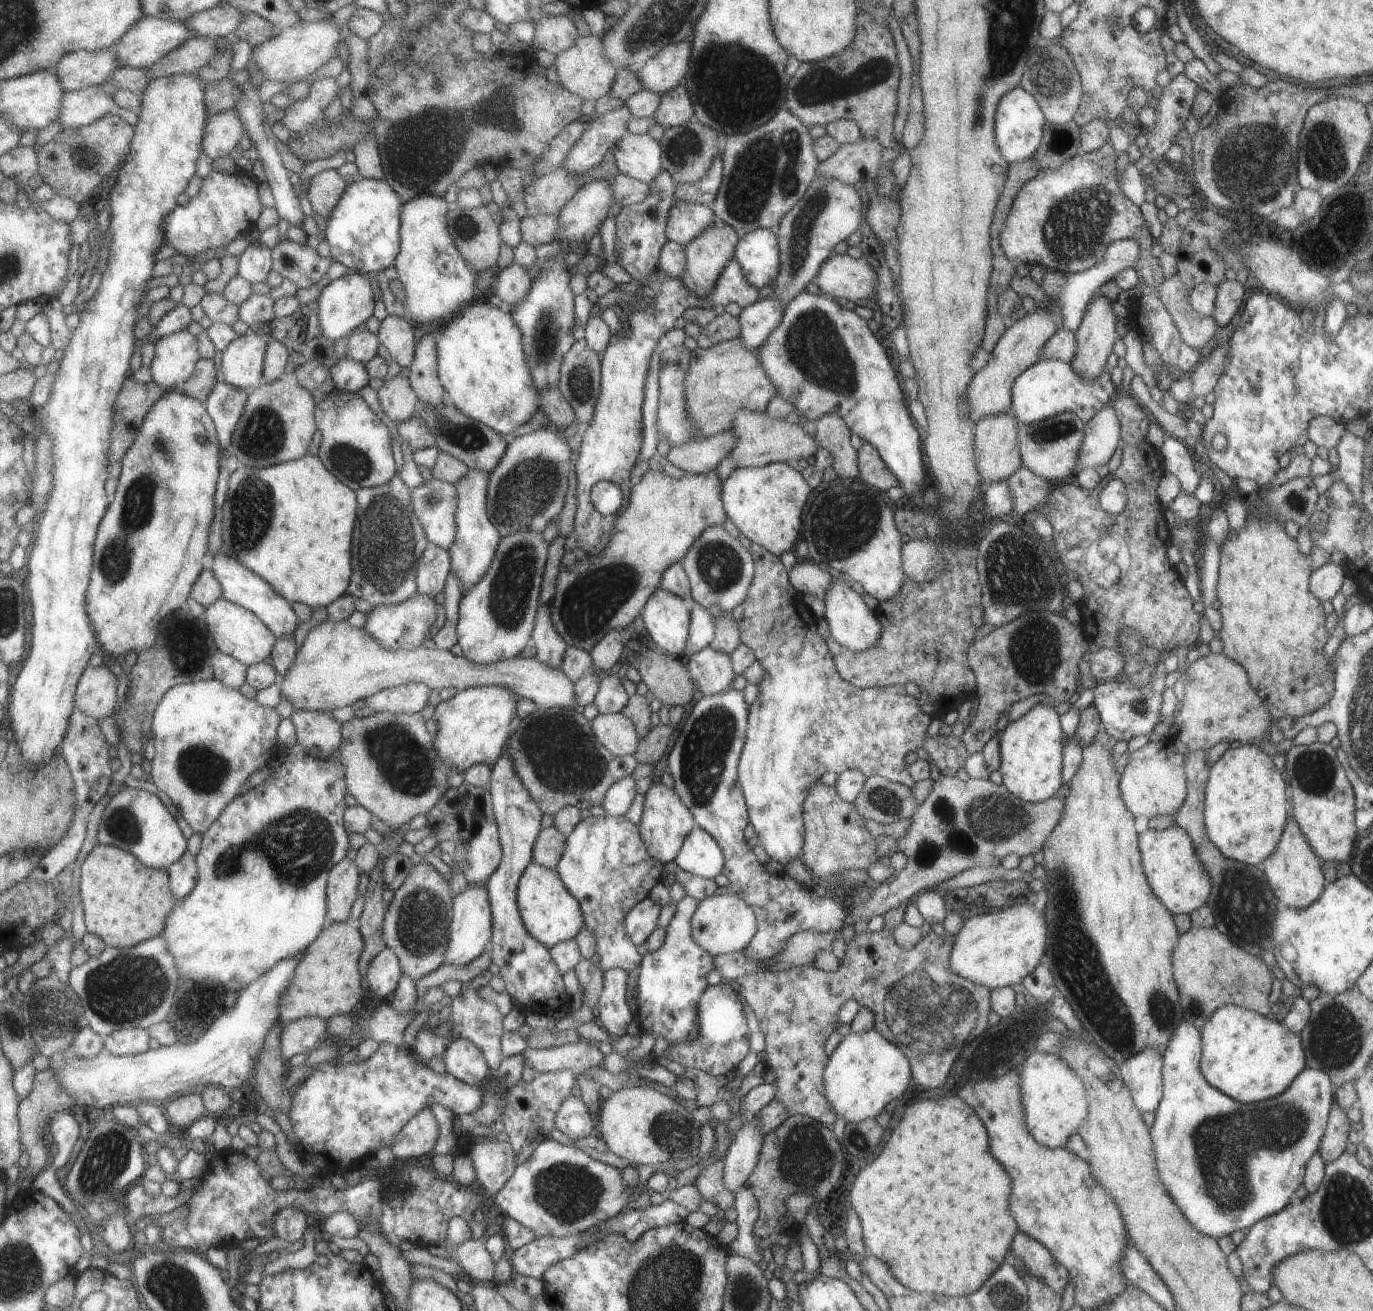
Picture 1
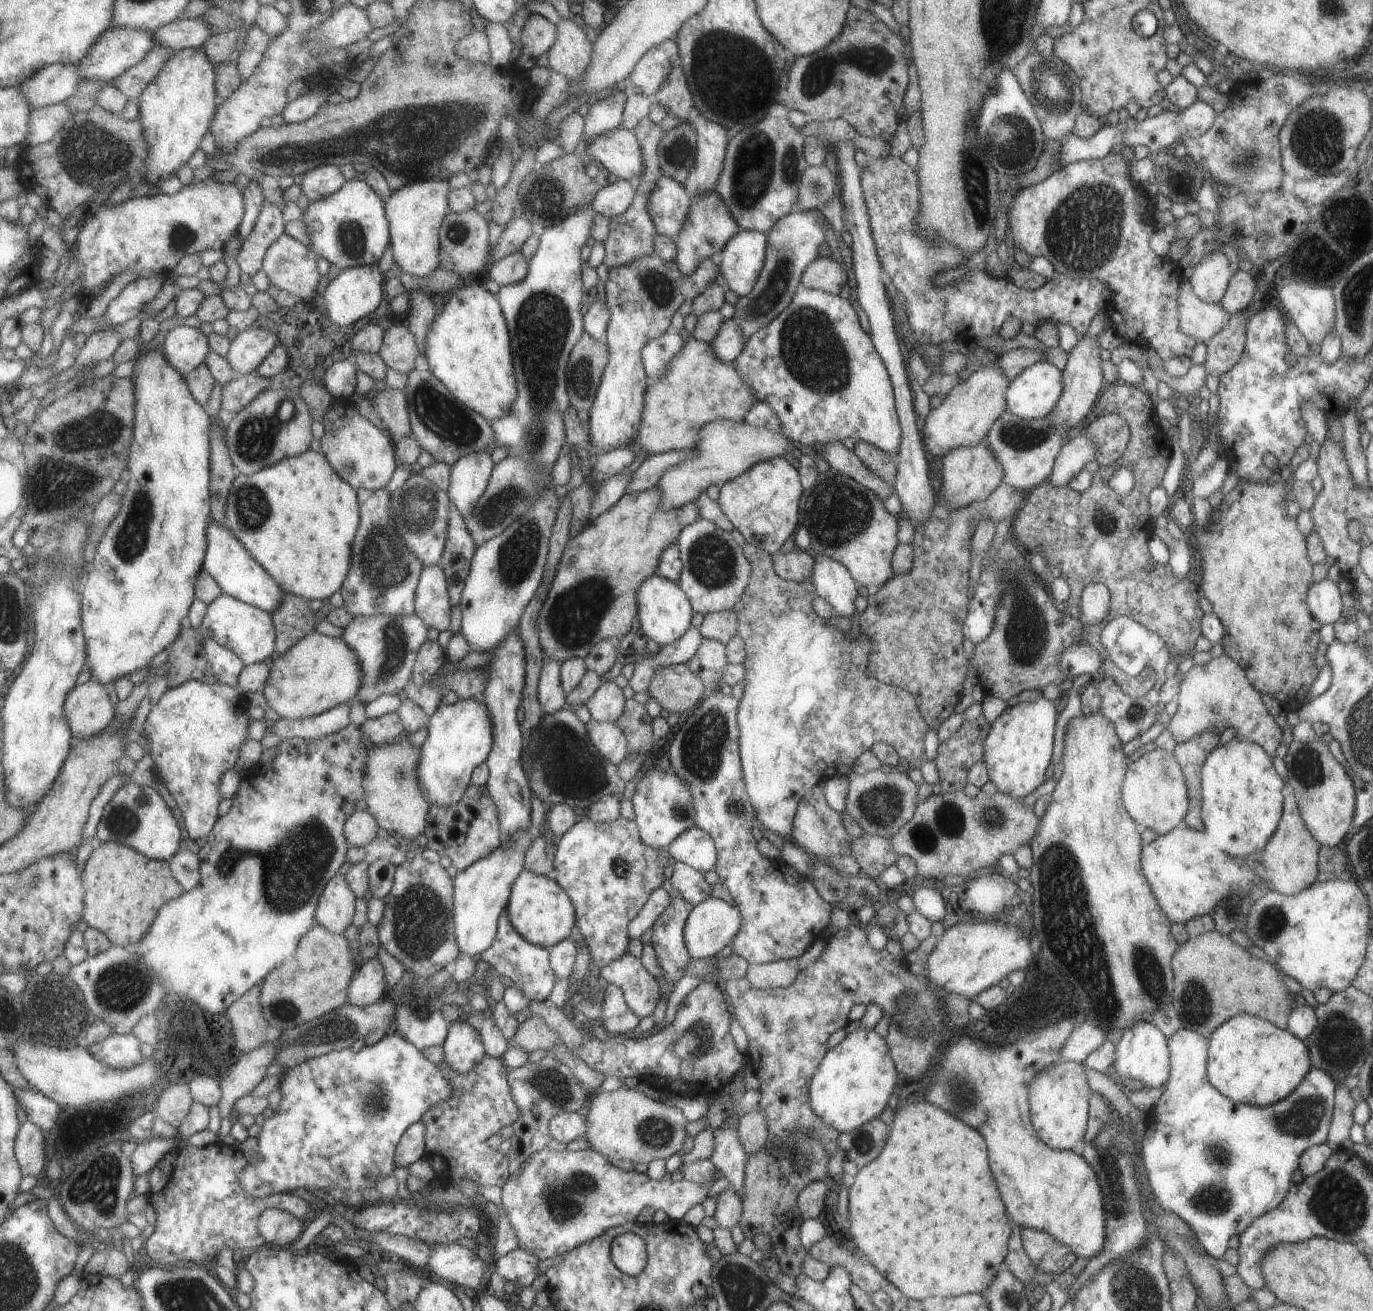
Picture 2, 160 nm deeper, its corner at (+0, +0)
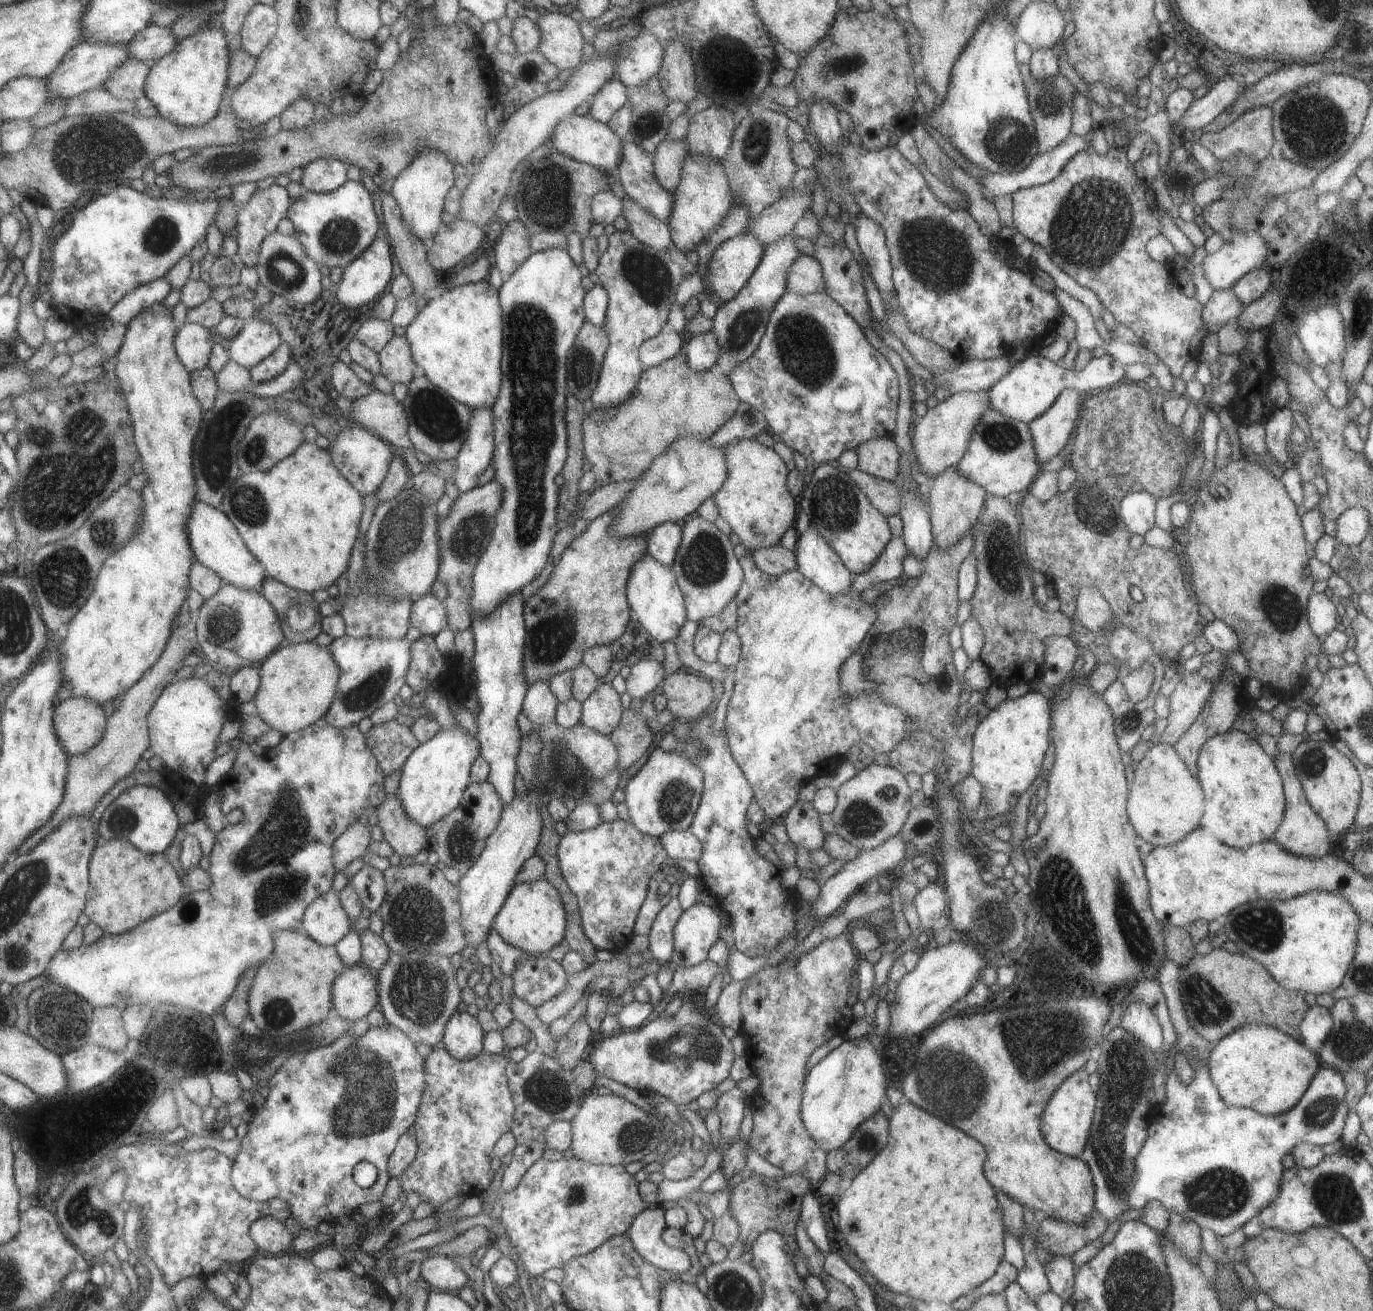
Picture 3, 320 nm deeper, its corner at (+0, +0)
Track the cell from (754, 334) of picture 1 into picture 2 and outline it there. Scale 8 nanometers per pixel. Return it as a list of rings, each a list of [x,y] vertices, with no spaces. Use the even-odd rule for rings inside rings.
[[[725,319],[713,340],[708,344],[711,346],[715,358],[719,358],[721,362],[732,362],[741,354],[745,343],[737,324],[732,319]]]

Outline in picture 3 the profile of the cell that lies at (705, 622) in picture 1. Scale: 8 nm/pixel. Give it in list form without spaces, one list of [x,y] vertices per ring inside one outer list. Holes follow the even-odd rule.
[[[641,658],[630,667],[630,675],[625,679],[626,692],[631,699],[641,700],[645,694],[662,684],[663,661],[657,658]]]

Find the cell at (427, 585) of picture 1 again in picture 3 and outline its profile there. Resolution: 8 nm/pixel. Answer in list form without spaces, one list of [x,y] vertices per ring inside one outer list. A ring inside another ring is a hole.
[[[425,594],[414,602],[412,626],[423,635],[437,637],[439,632],[449,628],[449,610],[444,600],[439,601],[433,594]]]

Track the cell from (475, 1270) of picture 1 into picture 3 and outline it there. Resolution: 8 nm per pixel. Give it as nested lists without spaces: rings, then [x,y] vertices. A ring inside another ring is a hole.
[[[447,1255],[434,1256],[423,1260],[421,1266],[420,1279],[432,1290],[458,1292],[465,1286],[469,1287],[469,1276],[465,1274],[465,1270],[457,1264],[457,1260],[453,1260]]]

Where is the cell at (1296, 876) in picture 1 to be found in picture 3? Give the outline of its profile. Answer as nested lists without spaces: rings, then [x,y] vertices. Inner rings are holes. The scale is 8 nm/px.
[[[1277,752],[1275,760],[1273,760],[1275,769],[1281,778],[1281,784],[1284,794],[1285,811],[1283,812],[1283,820],[1277,826],[1277,830],[1273,832],[1271,840],[1277,842],[1277,846],[1281,846],[1281,850],[1285,848],[1287,852],[1295,854],[1295,856],[1305,856],[1305,858],[1321,858],[1325,854],[1330,853],[1335,848],[1335,842],[1330,838],[1325,824],[1321,818],[1311,810],[1311,806],[1305,800],[1305,794],[1301,790],[1301,784],[1295,778],[1293,770],[1293,762],[1291,762],[1290,754],[1285,752]]]

